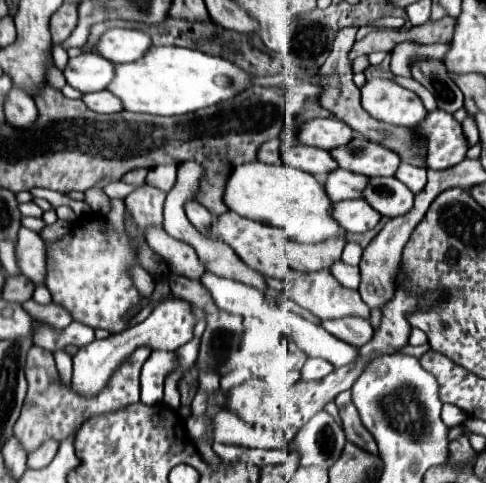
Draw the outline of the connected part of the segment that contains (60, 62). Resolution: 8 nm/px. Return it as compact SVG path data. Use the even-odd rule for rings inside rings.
M57 44L52 48L52 56L55 66L63 71L69 60L67 51L62 48L61 44Z

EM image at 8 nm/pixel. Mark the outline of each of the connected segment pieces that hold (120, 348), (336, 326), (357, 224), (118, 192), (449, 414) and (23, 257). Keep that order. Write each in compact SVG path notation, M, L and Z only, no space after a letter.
M168 300L162 302L154 308L154 312L140 324L118 332L118 334L110 334L104 340L94 340L82 348L78 348L78 352L74 354L74 374L72 374L72 386L76 388L76 392L80 394L98 394L106 382L110 380L110 376L114 374L114 370L142 344L150 346L152 350L176 350L178 346L186 344L188 340L192 340L192 328L194 328L194 316L190 310L190 304L186 300Z
M338 318L338 320L328 320L322 322L322 328L328 330L332 336L352 344L352 346L364 346L374 330L370 328L370 322L364 322L364 318Z
M362 198L338 202L332 208L332 216L340 222L342 228L348 228L348 232L366 232L366 230L374 228L382 218Z
M121 180L118 182L111 183L108 186L104 187L104 192L111 199L113 198L125 199L126 196L128 196L128 194L130 194L137 188L138 186L126 184Z
M442 404L442 414L440 414L440 418L444 418L444 424L446 424L446 426L458 426L458 424L462 424L468 416L466 416L464 410L460 410L458 406Z
M20 228L16 258L22 274L32 282L44 282L46 276L46 256L44 256L44 240L38 232Z

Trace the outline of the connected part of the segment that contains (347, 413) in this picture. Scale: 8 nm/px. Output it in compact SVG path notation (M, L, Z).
M348 390L340 392L334 402L336 402L338 410L340 410L340 418L342 418L342 428L346 432L346 440L356 444L356 446L360 446L360 448L364 448L364 450L368 450L370 454L378 454L376 440L372 438L372 434L360 422L358 410L350 400L350 392Z

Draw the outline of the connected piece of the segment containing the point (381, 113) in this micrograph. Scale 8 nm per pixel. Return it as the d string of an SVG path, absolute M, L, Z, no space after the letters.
M370 78L362 88L362 108L376 120L398 126L418 126L428 110L418 94L388 78Z

